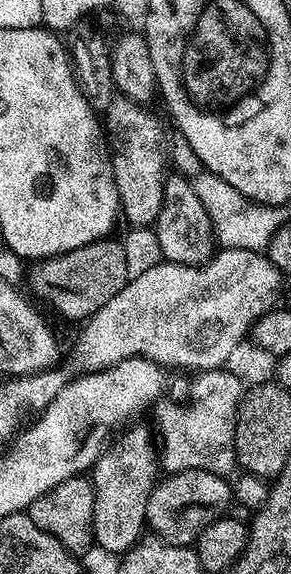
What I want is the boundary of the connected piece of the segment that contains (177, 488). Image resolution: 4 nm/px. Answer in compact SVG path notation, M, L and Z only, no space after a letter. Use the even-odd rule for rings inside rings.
M187 469L174 471L165 478L149 494L145 514L148 530L165 543L180 547L196 544L198 533L222 518L228 512L225 510L229 503L234 502L234 488L226 476L203 469Z

